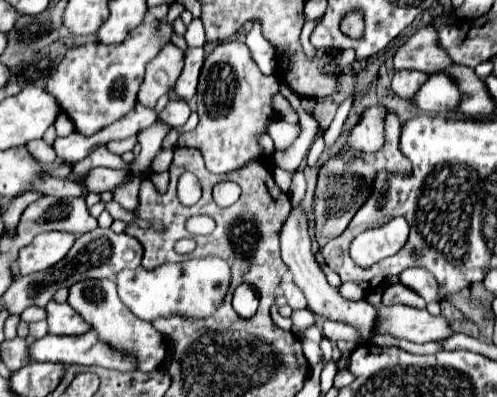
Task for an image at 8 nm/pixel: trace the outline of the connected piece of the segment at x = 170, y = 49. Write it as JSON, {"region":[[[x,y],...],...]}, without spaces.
{"region":[[[167,42],[145,68],[145,80],[139,90],[139,102],[145,106],[155,106],[157,98],[173,86],[181,70],[183,50],[179,50],[173,42]]]}

